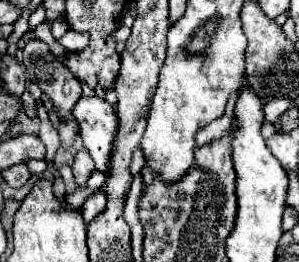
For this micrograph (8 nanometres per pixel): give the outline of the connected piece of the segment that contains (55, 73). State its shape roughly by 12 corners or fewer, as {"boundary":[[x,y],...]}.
{"boundary":[[40,38],[22,50],[28,80],[68,120],[58,132],[70,148],[78,124],[70,114],[82,96],[74,74]]}

